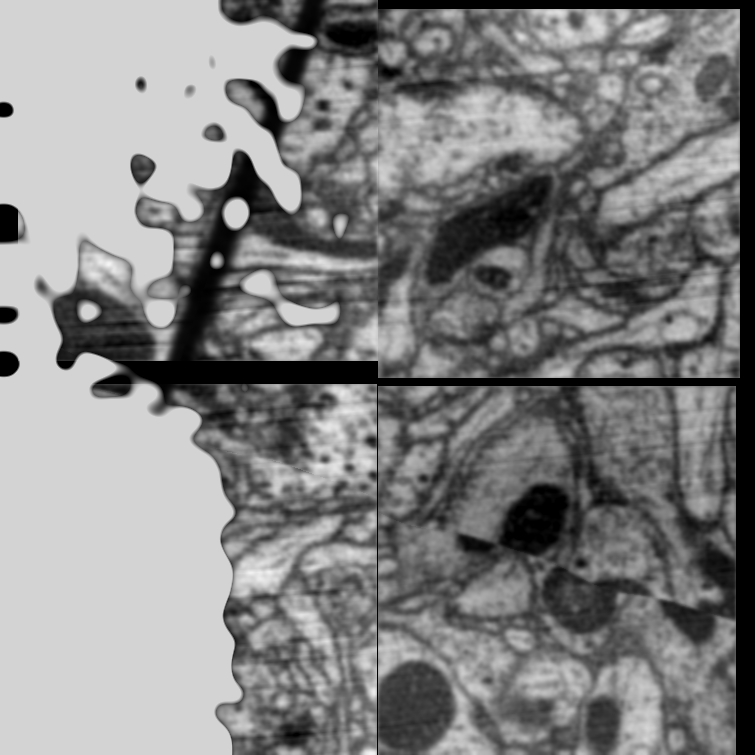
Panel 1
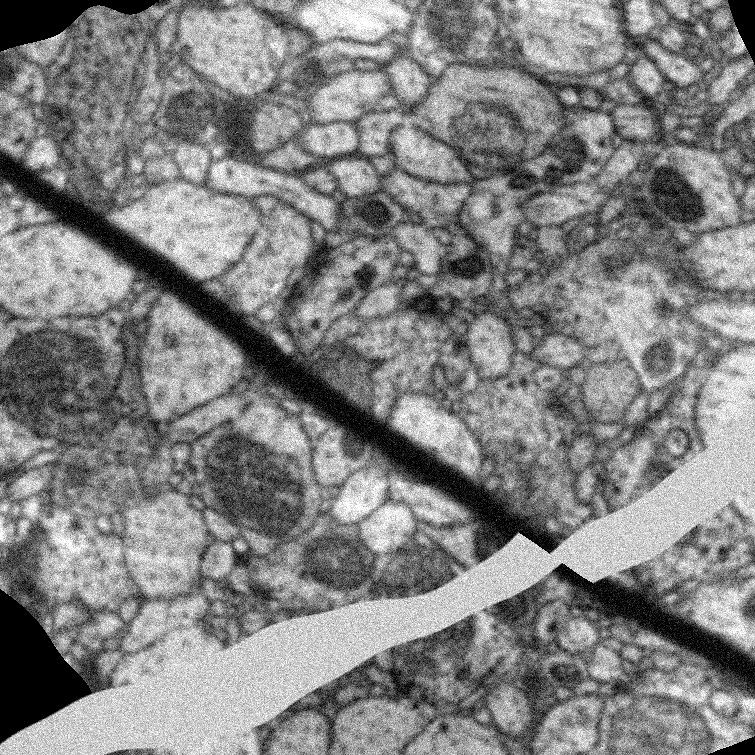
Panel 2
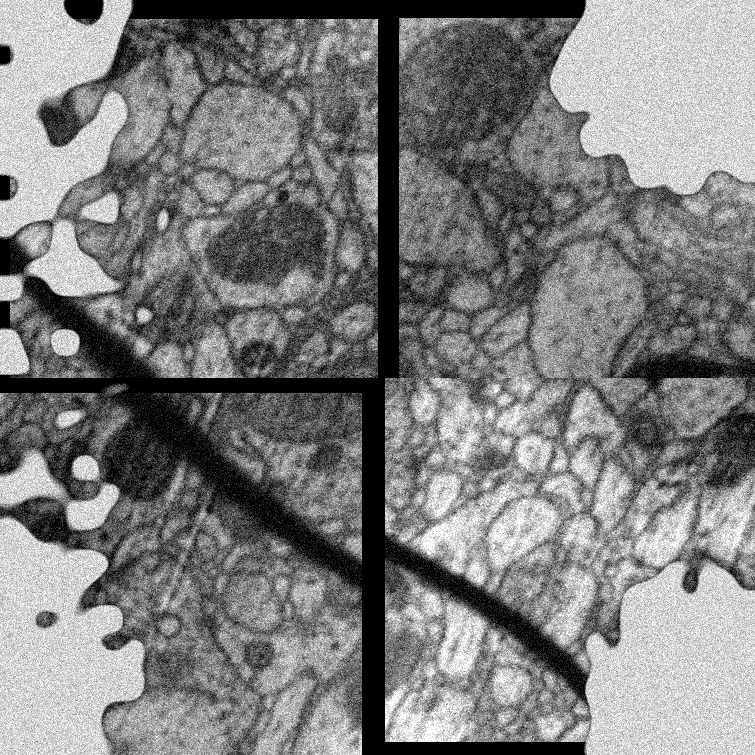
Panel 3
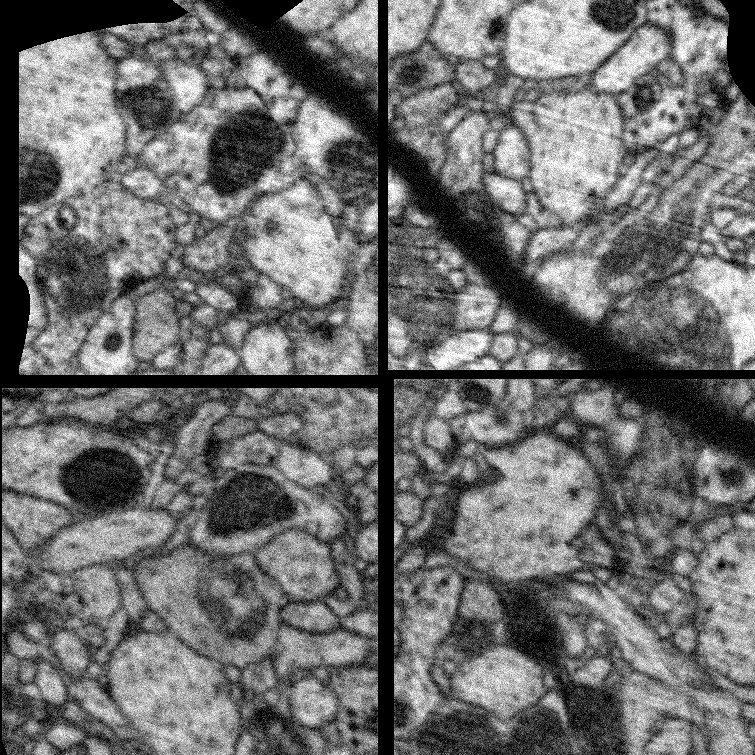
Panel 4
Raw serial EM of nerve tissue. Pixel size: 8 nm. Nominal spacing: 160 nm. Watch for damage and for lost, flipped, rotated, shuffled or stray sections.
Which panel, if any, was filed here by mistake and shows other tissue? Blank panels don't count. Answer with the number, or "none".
1

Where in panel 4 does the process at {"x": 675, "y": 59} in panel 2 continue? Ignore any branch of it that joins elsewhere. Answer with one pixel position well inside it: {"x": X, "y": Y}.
{"x": 97, "y": 702}

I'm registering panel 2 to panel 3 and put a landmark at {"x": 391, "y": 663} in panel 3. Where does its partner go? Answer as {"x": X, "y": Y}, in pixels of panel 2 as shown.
{"x": 655, "y": 255}

